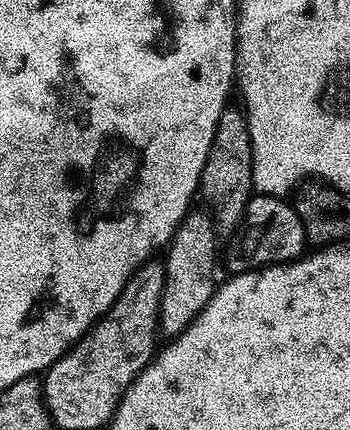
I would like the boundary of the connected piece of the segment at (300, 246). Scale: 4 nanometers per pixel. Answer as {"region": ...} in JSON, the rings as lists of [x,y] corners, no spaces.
{"region":[[[255,194],[247,201],[238,234],[239,243],[232,248],[231,255],[227,258],[228,271],[231,274],[242,274],[245,270],[261,270],[264,266],[282,266],[304,257],[309,246],[307,233],[294,205],[271,194]]]}

